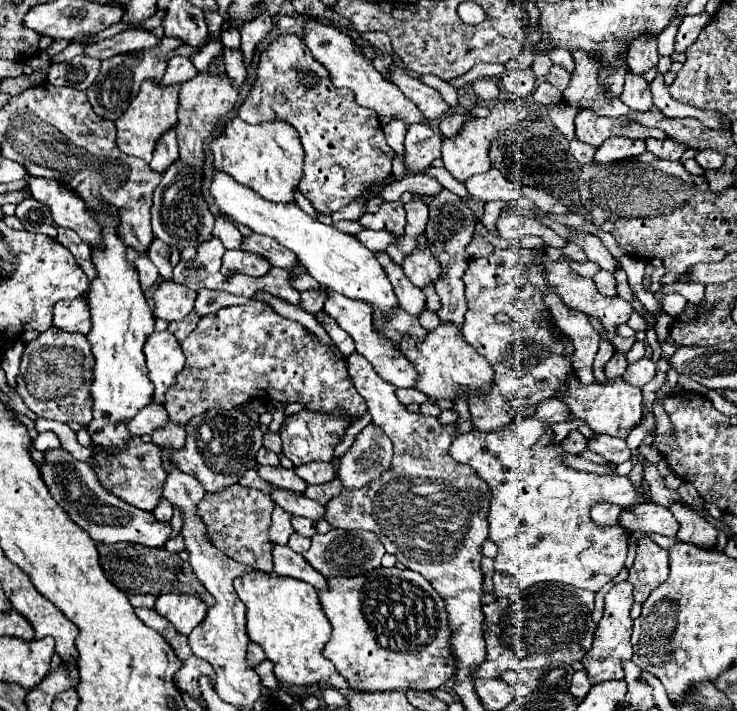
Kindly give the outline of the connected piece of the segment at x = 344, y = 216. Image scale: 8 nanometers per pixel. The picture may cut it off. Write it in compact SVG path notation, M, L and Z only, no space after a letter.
M353 200L349 206L345 206L345 208L337 210L337 212L333 212L331 218L333 218L333 220L357 220L357 218L361 218L363 212L365 212L363 206L365 206L365 202Z

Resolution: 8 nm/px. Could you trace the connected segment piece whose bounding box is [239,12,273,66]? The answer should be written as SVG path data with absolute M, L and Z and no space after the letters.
M261 12L261 16L257 16L255 20L251 20L249 24L243 24L239 28L239 32L241 32L241 50L243 50L243 56L245 56L245 66L251 62L255 46L267 36L267 32L271 32L271 28L273 28L273 18L265 16L265 12Z

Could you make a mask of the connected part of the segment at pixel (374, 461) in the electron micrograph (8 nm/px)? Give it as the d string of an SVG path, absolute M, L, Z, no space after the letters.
M375 424L365 426L347 454L341 456L339 478L345 488L361 488L389 468L393 444Z

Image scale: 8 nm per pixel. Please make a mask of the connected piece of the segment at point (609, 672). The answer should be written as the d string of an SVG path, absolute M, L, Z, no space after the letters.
M629 580L617 582L611 586L611 590L605 594L605 608L603 608L603 618L597 626L595 632L595 642L593 648L587 652L587 656L581 660L585 670L589 672L589 680L593 684L599 684L603 680L613 680L613 678L623 678L623 668L621 668L621 660L623 658L631 658L633 650L631 650L631 626L633 620L629 618L629 610L633 606L633 594L631 594L633 586L629 584Z

